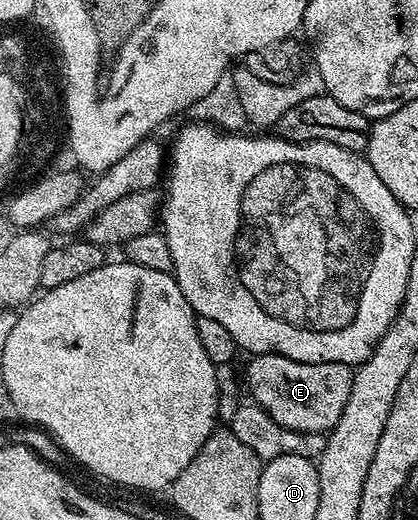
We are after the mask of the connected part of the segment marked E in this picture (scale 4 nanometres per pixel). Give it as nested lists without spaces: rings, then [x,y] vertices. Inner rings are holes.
[[[257,355],[250,361],[247,387],[255,406],[287,429],[330,432],[349,401],[352,368],[343,363],[302,363],[280,355]]]

